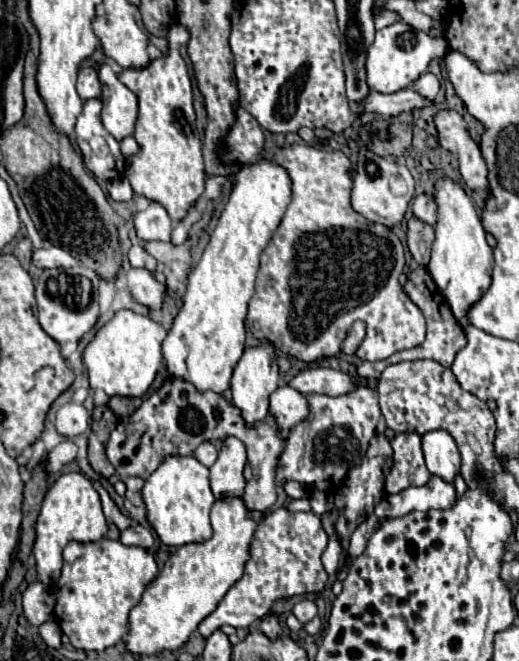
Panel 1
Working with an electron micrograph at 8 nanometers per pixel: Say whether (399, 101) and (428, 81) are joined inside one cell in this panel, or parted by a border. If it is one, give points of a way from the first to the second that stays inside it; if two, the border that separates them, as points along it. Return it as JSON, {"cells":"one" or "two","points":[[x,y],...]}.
{"cells":"two","points":[[411,87],[418,94],[420,94],[420,96],[423,96],[424,98],[427,98],[428,100],[434,102]]}

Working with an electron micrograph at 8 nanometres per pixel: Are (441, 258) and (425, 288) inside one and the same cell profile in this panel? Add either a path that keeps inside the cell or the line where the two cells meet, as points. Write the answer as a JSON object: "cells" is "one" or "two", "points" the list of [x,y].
{"cells":"two","points":[[427,268],[441,295],[445,298],[445,301],[448,301],[454,316],[464,329]]}

